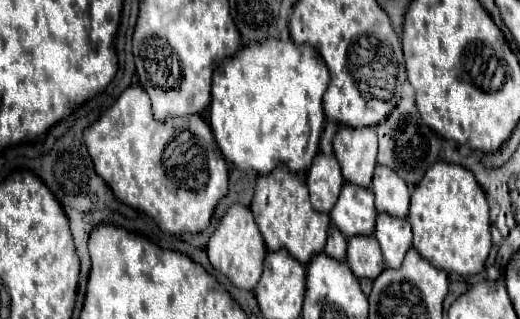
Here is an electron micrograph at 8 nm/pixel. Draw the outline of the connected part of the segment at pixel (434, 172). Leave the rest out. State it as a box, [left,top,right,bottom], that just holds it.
[409,163,493,275]

